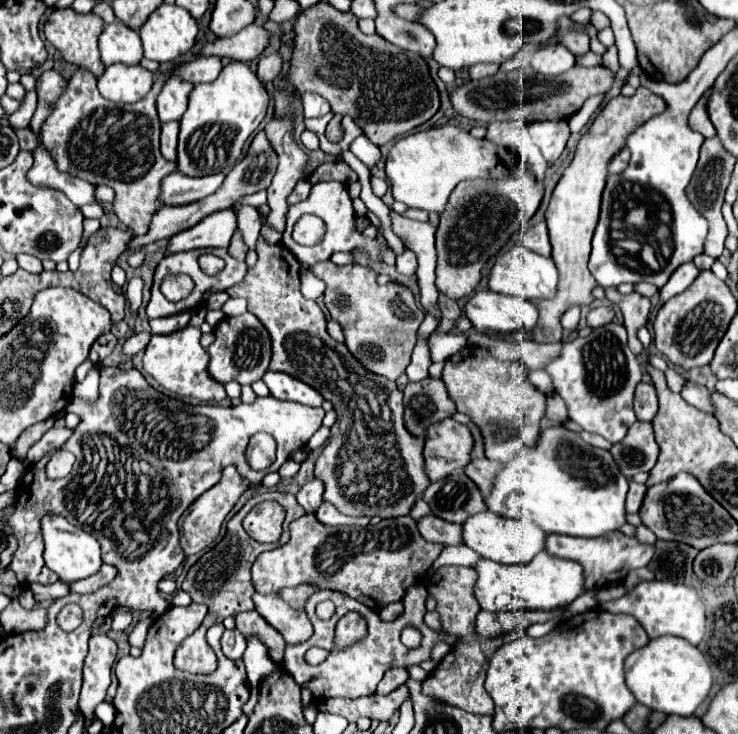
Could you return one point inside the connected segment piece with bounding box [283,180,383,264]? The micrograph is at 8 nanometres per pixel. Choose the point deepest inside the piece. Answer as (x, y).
(330, 201)

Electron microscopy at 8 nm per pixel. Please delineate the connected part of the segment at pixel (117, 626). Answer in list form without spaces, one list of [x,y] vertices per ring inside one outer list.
[[[115,614],[115,616],[113,616],[113,626],[111,626],[111,630],[123,632],[123,630],[129,630],[131,624],[133,624],[131,614]]]

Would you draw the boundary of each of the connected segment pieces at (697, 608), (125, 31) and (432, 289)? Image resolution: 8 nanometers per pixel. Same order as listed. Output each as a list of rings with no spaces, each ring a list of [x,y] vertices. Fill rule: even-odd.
[[[651,580],[637,584],[629,594],[599,604],[603,610],[611,614],[629,614],[633,616],[649,634],[649,638],[659,636],[679,636],[697,646],[705,636],[705,604],[697,596],[697,592],[685,584],[675,582],[663,582],[663,580]]]
[[[115,20],[113,24],[107,24],[105,30],[99,36],[99,52],[101,62],[105,66],[111,64],[139,64],[143,58],[143,46],[137,32],[129,30],[123,22]]]
[[[391,212],[393,232],[397,236],[407,236],[411,250],[417,254],[417,284],[421,292],[421,304],[427,310],[433,310],[437,316],[437,286],[435,286],[435,226],[429,222],[415,222],[403,218],[401,214]]]

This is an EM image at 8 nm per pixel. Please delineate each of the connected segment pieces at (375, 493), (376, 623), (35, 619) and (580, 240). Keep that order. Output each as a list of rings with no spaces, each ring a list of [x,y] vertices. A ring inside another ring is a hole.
[[[263,238],[257,242],[257,264],[245,274],[243,282],[237,286],[229,288],[227,294],[231,298],[245,298],[247,300],[247,310],[255,314],[263,326],[269,332],[271,342],[273,342],[273,356],[269,364],[269,370],[279,370],[287,372],[307,384],[311,384],[315,390],[323,394],[325,400],[331,400],[337,414],[339,422],[333,424],[331,428],[331,438],[329,444],[323,448],[321,456],[317,458],[315,466],[315,476],[325,482],[325,494],[323,500],[331,502],[337,506],[347,516],[381,516],[381,518],[397,518],[397,516],[407,516],[417,502],[417,498],[425,492],[425,488],[431,484],[425,468],[425,458],[423,458],[423,444],[413,442],[409,438],[409,432],[405,430],[403,418],[401,418],[401,398],[403,394],[399,392],[395,382],[389,382],[383,376],[375,376],[373,372],[365,370],[353,354],[347,350],[345,344],[335,342],[327,330],[325,330],[325,314],[317,306],[315,300],[307,300],[299,292],[299,262],[289,250],[281,244],[267,244]],[[367,388],[365,396],[357,396],[355,390],[363,392]]]
[[[417,584],[417,586],[411,586],[407,592],[405,592],[405,598],[403,598],[403,604],[405,604],[405,612],[393,620],[393,622],[383,622],[379,618],[377,612],[369,610],[367,606],[363,606],[361,602],[353,600],[353,598],[345,598],[345,594],[341,592],[333,592],[333,590],[317,590],[317,594],[313,594],[313,598],[309,598],[309,604],[305,604],[305,612],[311,620],[311,624],[315,626],[315,634],[303,642],[301,646],[291,646],[289,644],[289,650],[285,650],[285,662],[287,662],[287,672],[295,678],[295,682],[299,686],[303,686],[305,682],[309,682],[309,690],[313,694],[315,700],[325,700],[325,698],[335,698],[335,696],[345,696],[345,698],[361,698],[361,696],[371,696],[379,684],[379,680],[383,678],[385,670],[393,668],[393,666],[413,666],[413,664],[421,664],[423,660],[427,660],[431,656],[431,650],[433,646],[439,642],[439,640],[445,640],[449,644],[449,648],[455,648],[457,646],[457,638],[453,634],[447,634],[447,632],[435,632],[431,628],[427,628],[423,624],[423,614],[425,614],[425,600],[427,600],[427,590],[423,584]],[[323,600],[333,600],[333,604],[337,606],[335,608],[335,614],[329,618],[329,620],[321,620],[317,614],[315,614],[315,606]],[[349,610],[355,610],[359,614],[363,614],[367,618],[367,624],[369,624],[369,634],[367,638],[363,638],[363,642],[357,642],[355,646],[347,648],[347,650],[341,650],[341,652],[333,652],[333,630],[335,630],[335,622],[347,614]],[[407,626],[413,626],[417,630],[423,632],[423,640],[421,640],[421,646],[419,648],[407,648],[401,644],[399,636],[403,632],[403,628]],[[313,646],[319,646],[319,648],[325,648],[329,650],[329,656],[317,664],[317,666],[311,666],[307,660],[305,660],[305,652]]]
[[[11,600],[11,604],[3,610],[3,630],[7,634],[41,630],[43,626],[47,626],[47,608],[25,610],[17,600]]]
[[[639,86],[633,96],[617,96],[607,102],[607,106],[597,114],[593,120],[589,132],[579,140],[577,154],[569,168],[563,172],[559,184],[553,190],[549,208],[545,212],[547,226],[549,226],[549,238],[553,246],[553,262],[559,270],[559,288],[557,296],[551,300],[535,302],[539,308],[539,324],[533,332],[519,332],[519,338],[525,340],[537,340],[537,342],[559,342],[561,340],[561,314],[577,304],[591,304],[595,298],[591,296],[591,290],[597,286],[595,278],[591,276],[587,262],[591,252],[591,236],[599,218],[599,206],[601,206],[601,192],[605,188],[607,178],[607,164],[613,158],[617,150],[625,146],[627,136],[647,122],[649,118],[657,116],[661,110],[665,110],[665,102],[661,96],[653,94],[649,88]]]

